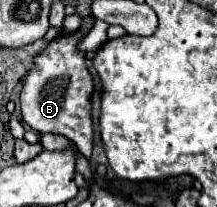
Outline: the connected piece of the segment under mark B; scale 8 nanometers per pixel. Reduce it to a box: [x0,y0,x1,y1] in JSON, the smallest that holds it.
[20,16,94,158]

